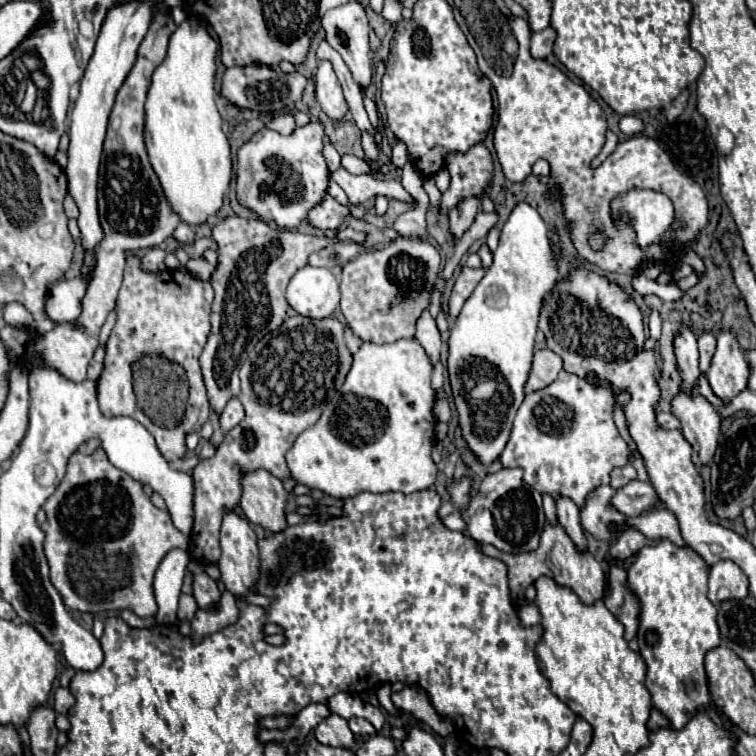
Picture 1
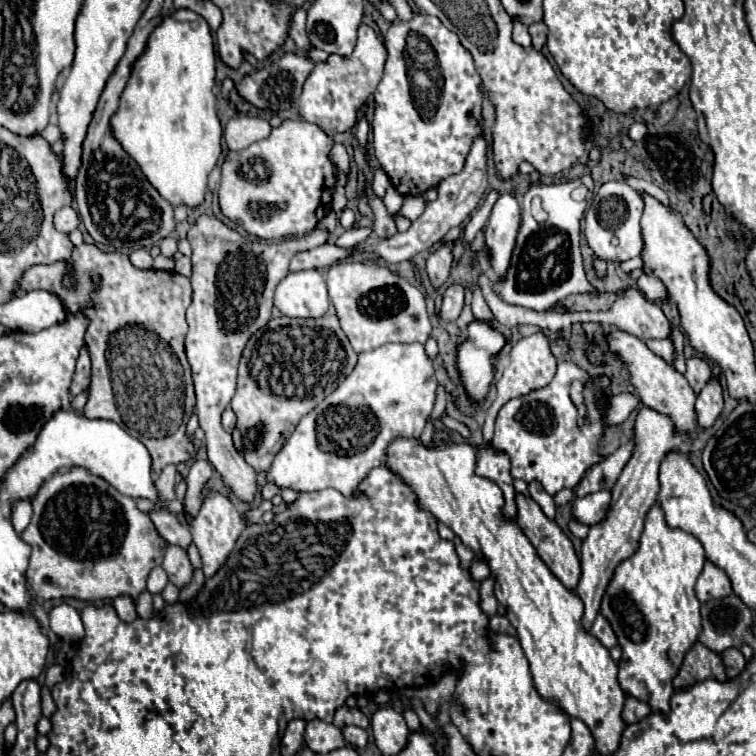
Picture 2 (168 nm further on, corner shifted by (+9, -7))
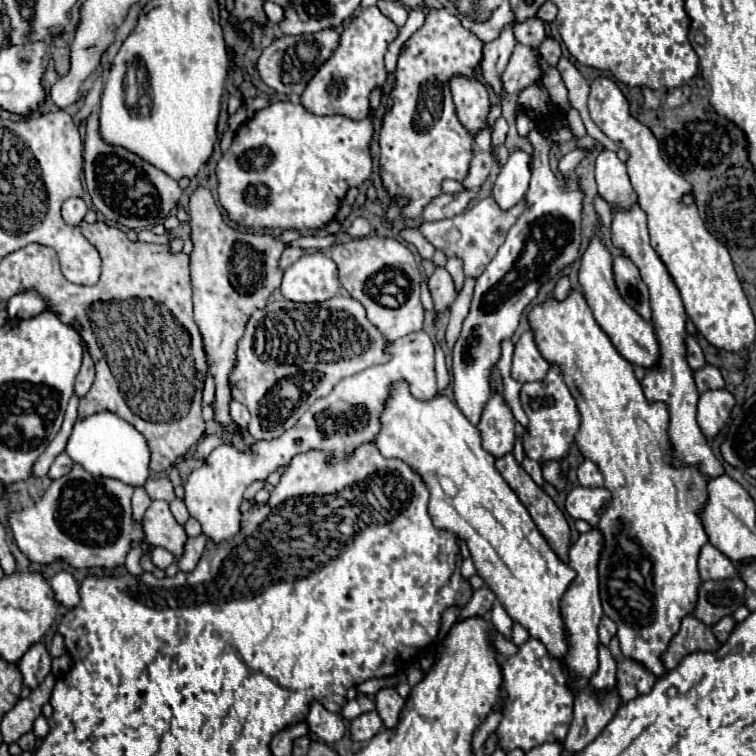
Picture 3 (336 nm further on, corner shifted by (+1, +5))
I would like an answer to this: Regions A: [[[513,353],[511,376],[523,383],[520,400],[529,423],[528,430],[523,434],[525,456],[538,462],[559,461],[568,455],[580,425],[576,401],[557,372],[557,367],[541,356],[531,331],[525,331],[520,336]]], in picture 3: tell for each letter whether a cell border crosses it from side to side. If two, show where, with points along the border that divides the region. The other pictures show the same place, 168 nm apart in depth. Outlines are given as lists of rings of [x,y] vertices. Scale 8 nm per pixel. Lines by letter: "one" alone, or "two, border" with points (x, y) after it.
A: two, border (550, 364), (544, 377), (523, 383)

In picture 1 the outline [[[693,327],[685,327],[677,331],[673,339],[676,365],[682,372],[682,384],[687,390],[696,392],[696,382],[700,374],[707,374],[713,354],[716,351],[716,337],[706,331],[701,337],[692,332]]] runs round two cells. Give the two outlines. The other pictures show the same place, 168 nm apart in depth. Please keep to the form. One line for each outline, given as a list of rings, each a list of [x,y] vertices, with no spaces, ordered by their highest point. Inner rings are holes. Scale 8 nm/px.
[[[685,327],[677,331],[673,339],[676,365],[682,372],[682,384],[687,390],[696,392],[696,382],[700,377],[698,337],[692,332],[693,327]]]
[[[706,331],[701,337],[698,337],[698,350],[699,370],[701,370],[701,374],[706,375],[713,360],[713,354],[716,351],[716,337],[710,331]]]

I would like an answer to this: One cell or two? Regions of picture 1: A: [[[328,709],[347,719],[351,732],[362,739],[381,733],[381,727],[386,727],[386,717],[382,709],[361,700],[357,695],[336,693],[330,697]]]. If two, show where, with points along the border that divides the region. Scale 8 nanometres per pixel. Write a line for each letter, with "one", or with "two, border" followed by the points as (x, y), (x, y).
A: two, border (348, 720), (353, 715), (362, 717), (379, 732)

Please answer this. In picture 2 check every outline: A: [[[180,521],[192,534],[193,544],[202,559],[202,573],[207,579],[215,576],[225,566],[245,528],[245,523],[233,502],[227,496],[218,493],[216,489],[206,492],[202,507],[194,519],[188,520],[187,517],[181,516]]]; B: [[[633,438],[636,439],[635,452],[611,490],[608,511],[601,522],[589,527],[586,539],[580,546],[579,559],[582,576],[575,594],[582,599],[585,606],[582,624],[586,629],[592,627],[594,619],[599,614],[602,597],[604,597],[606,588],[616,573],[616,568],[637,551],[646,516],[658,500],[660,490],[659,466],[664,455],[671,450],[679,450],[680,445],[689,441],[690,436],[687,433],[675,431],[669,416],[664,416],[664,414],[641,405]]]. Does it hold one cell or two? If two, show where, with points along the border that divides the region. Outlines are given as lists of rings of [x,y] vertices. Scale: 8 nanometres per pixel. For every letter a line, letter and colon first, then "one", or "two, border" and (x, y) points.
A: one
B: one

